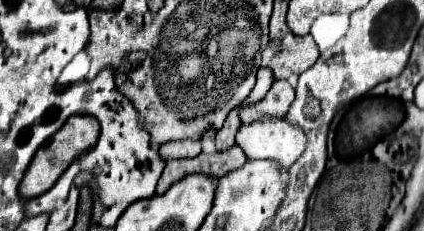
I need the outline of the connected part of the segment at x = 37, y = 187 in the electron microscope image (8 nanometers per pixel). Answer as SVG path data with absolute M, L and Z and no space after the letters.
M79 114L71 116L63 124L63 128L59 132L55 132L51 136L51 140L35 152L35 158L31 160L27 172L25 172L25 176L21 180L21 186L19 186L21 196L25 200L31 200L31 198L37 198L43 192L47 192L79 154L83 154L85 150L89 150L91 146L95 146L97 138L99 138L99 122L97 122L95 116L79 116Z

